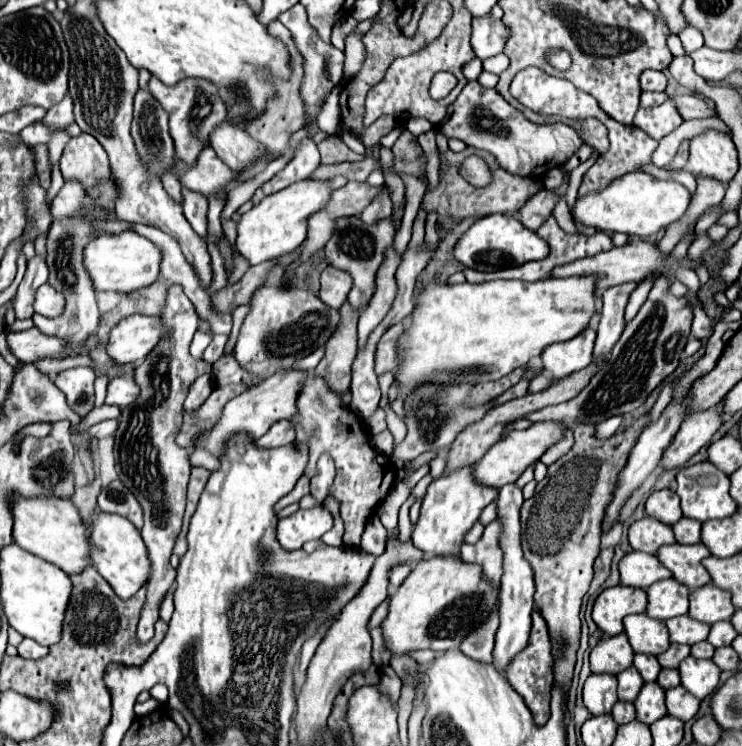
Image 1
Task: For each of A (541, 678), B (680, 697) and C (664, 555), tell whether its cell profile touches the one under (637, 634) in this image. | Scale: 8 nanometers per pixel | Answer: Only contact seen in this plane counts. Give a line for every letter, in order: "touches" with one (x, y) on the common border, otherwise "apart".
A: apart
B: apart
C: apart

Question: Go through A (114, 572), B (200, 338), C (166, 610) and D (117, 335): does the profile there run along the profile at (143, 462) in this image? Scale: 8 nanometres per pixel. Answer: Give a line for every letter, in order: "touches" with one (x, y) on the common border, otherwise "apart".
A: touches (147, 556)
B: touches (189, 347)
C: touches (161, 601)
D: touches (157, 343)

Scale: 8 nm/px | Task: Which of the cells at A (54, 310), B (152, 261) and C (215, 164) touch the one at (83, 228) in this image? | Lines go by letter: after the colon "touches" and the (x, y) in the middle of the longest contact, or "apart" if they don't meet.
A: touches (63, 307)
B: touches (84, 264)
C: apart

